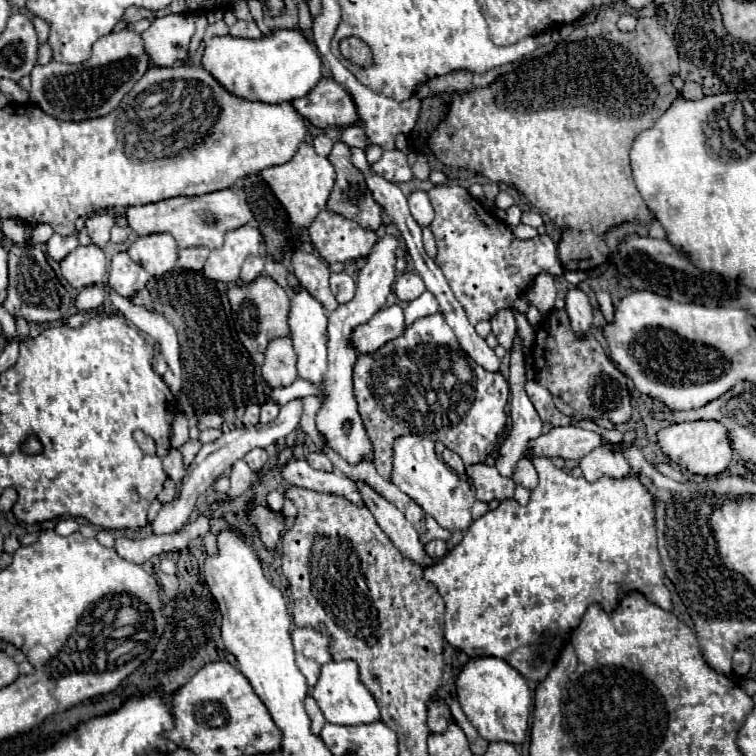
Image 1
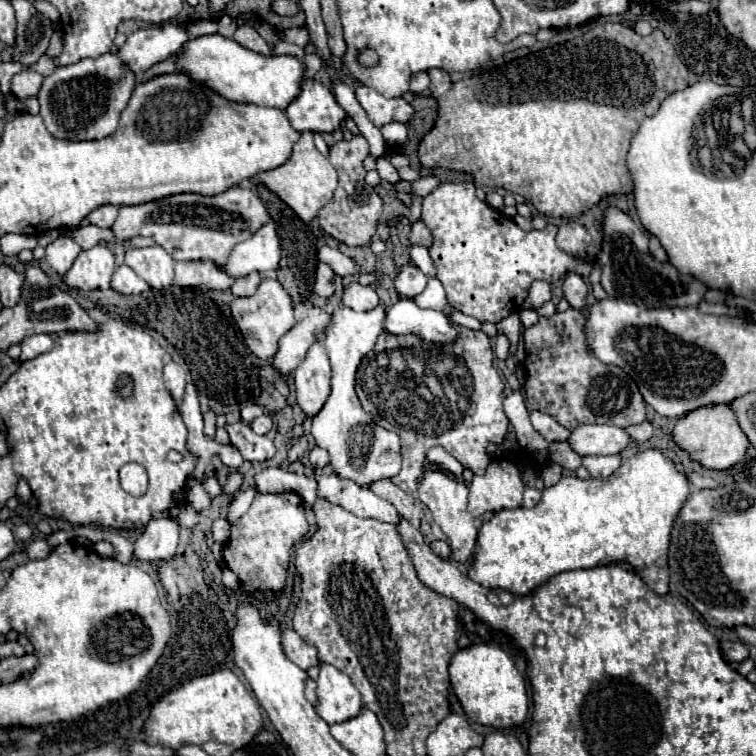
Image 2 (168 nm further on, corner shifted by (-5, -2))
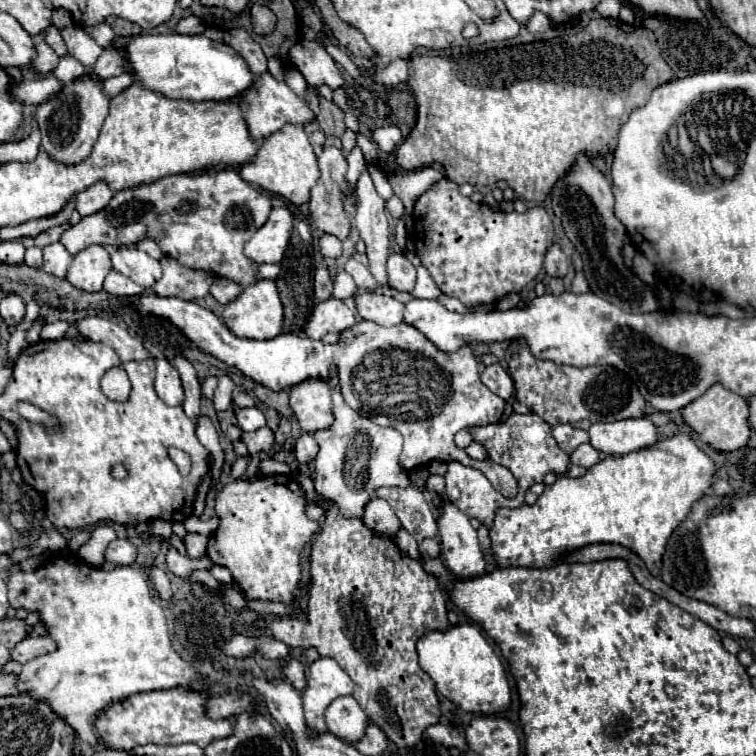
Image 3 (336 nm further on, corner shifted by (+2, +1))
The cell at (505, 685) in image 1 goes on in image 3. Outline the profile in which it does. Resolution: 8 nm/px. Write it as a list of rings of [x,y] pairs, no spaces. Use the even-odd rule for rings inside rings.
[[[466,623],[448,631],[430,631],[418,643],[420,667],[436,681],[436,689],[464,711],[498,715],[510,707],[510,685],[504,665],[478,627]]]

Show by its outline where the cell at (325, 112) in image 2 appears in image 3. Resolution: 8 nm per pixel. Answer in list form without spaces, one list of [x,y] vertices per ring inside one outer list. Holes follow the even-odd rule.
[[[262,73],[262,75],[256,79],[254,87],[242,93],[240,107],[242,107],[244,119],[246,119],[246,123],[248,123],[250,135],[256,137],[256,139],[260,139],[260,137],[270,137],[270,135],[276,133],[278,129],[282,129],[286,123],[304,125],[304,123],[314,121],[314,111],[310,109],[308,101],[306,101],[304,97],[298,97],[284,81],[274,79],[270,73]]]

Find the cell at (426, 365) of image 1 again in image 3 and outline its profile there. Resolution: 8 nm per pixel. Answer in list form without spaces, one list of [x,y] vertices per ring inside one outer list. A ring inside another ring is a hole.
[[[142,295],[136,307],[142,313],[154,313],[168,319],[202,351],[240,369],[244,375],[252,377],[256,383],[268,387],[270,391],[290,389],[292,385],[308,377],[326,379],[330,365],[336,365],[340,389],[346,403],[370,421],[384,427],[394,427],[402,433],[404,449],[400,455],[400,465],[404,471],[412,471],[414,467],[426,465],[432,459],[446,459],[446,463],[460,461],[462,465],[480,469],[504,497],[514,497],[518,493],[516,479],[508,469],[496,465],[490,459],[470,459],[468,453],[454,443],[454,435],[460,429],[498,423],[506,407],[504,401],[480,381],[478,359],[474,357],[470,345],[464,345],[454,353],[444,353],[426,339],[414,339],[412,347],[408,343],[402,355],[400,325],[380,327],[372,321],[356,323],[346,333],[342,333],[336,345],[326,345],[322,341],[314,341],[294,333],[280,333],[280,337],[256,341],[236,337],[224,323],[220,323],[220,319],[212,311],[196,305],[194,301]]]

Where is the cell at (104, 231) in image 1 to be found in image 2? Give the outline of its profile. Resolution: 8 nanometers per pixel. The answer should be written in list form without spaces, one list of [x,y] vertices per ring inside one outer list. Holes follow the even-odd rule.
[[[105,204],[105,206],[99,206],[95,208],[87,218],[91,224],[95,226],[101,226],[101,228],[111,228],[111,224],[115,222],[115,216],[119,212],[119,206],[113,206],[113,204]]]

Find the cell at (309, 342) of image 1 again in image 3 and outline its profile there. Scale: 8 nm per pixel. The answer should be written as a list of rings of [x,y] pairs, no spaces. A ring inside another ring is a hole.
[[[304,379],[290,387],[290,407],[306,433],[314,433],[332,423],[330,387],[324,379]]]

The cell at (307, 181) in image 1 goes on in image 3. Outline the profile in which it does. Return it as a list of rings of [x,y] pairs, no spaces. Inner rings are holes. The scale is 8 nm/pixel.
[[[284,125],[284,129],[272,133],[264,145],[260,147],[256,161],[242,165],[240,177],[248,183],[256,183],[266,191],[272,191],[284,199],[288,199],[294,205],[302,205],[310,201],[310,189],[320,179],[320,167],[318,159],[312,151],[312,145],[304,133],[302,125]]]

